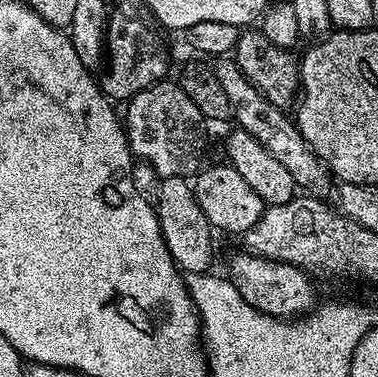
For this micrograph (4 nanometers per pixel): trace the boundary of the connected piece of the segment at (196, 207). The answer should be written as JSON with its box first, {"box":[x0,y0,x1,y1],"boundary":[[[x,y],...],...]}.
{"box":[157,176,216,273],"boundary":[[[168,176],[157,185],[157,194],[158,225],[174,263],[182,270],[209,273],[210,263],[214,260],[216,232],[210,227],[208,218],[204,218],[204,210],[200,210],[200,202],[196,202],[193,183],[184,176]]]}

